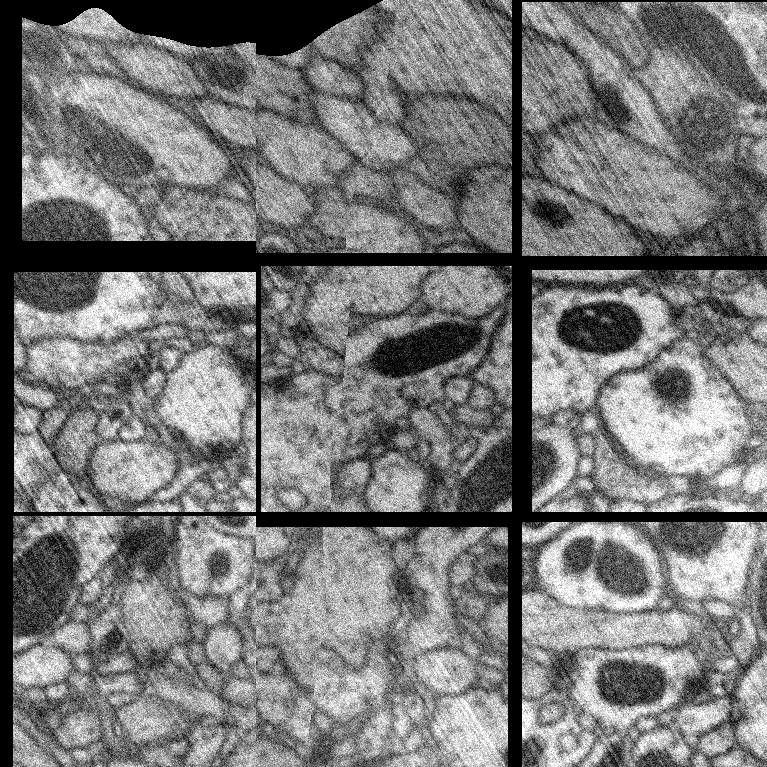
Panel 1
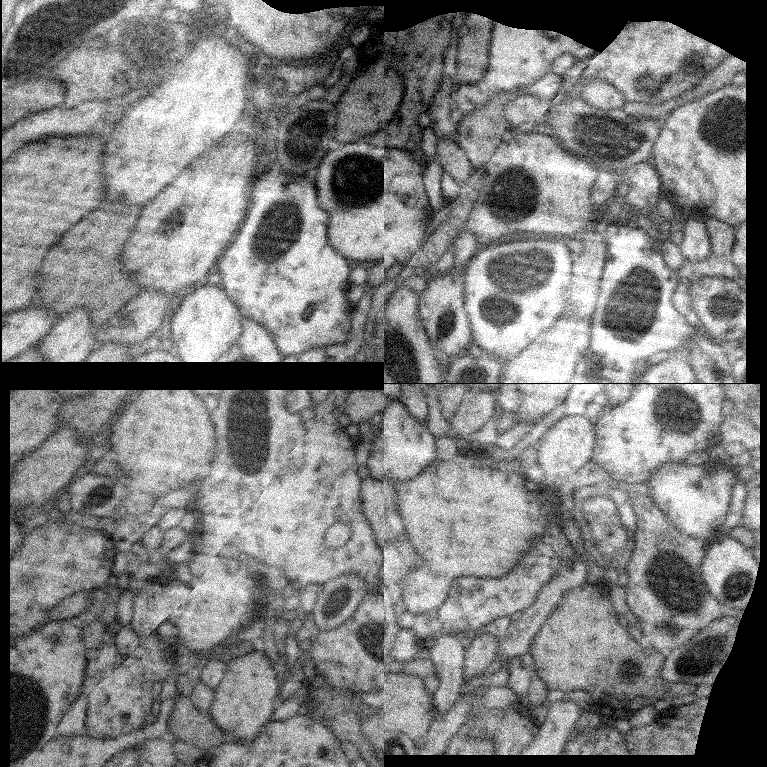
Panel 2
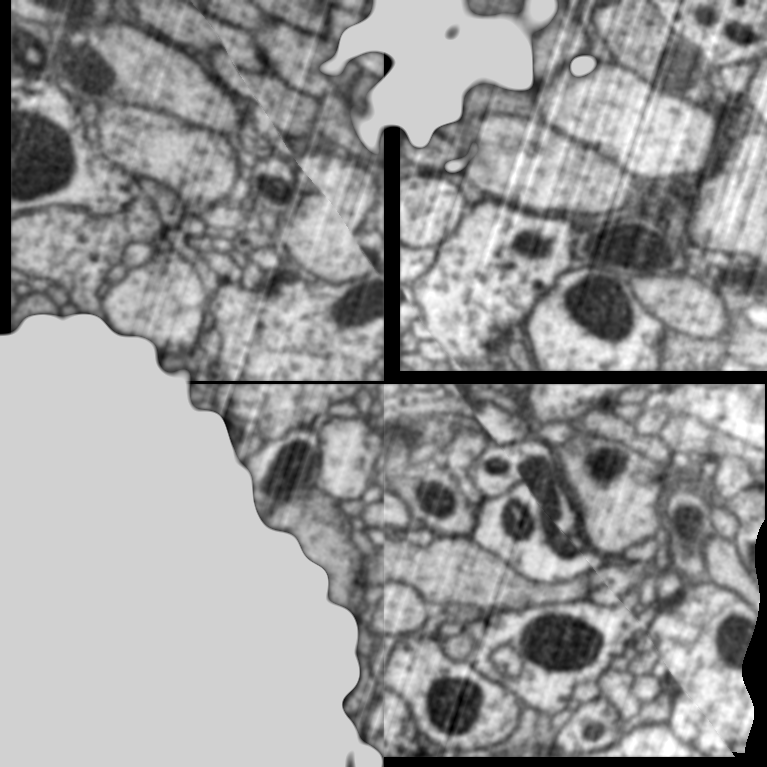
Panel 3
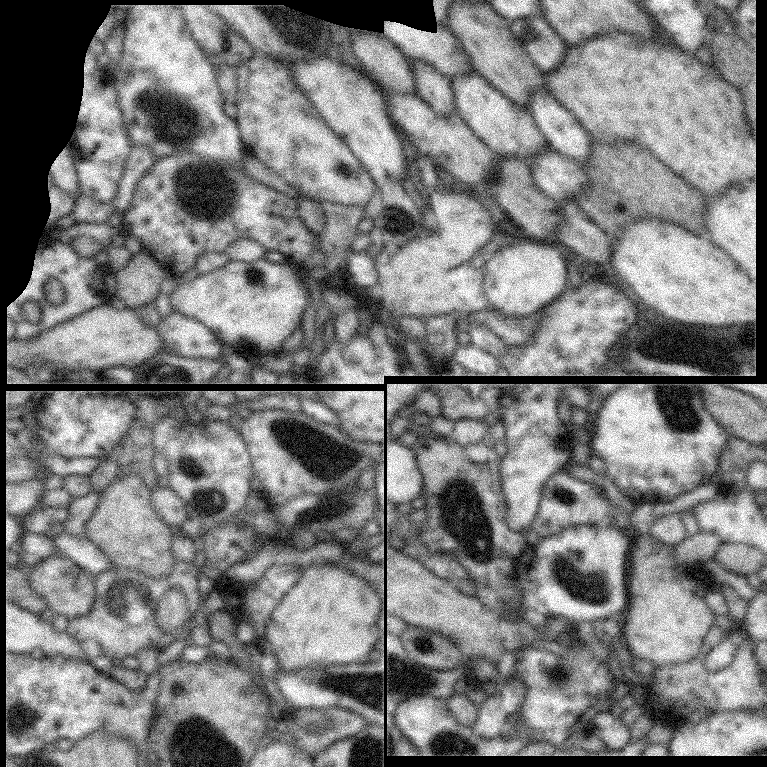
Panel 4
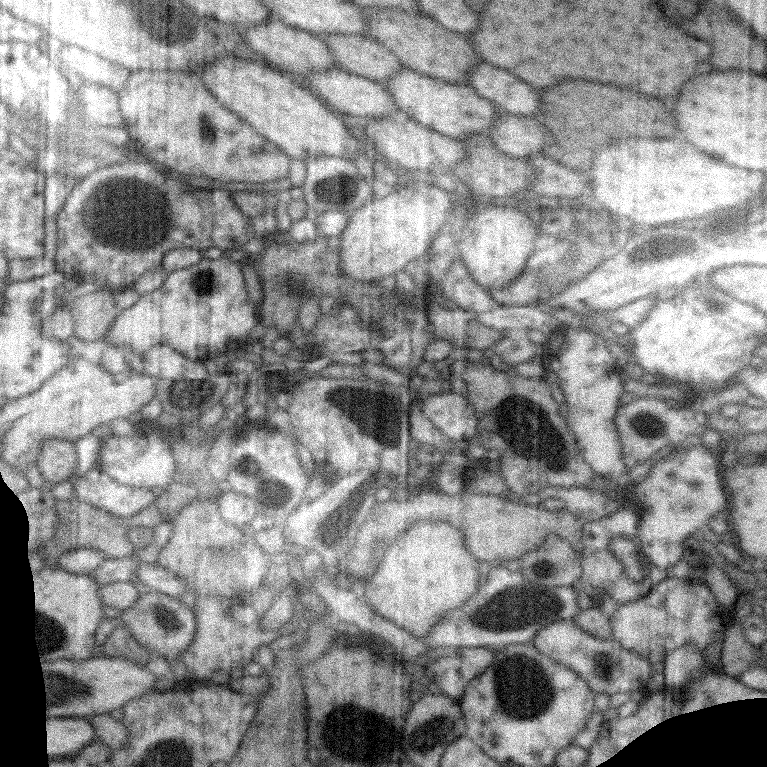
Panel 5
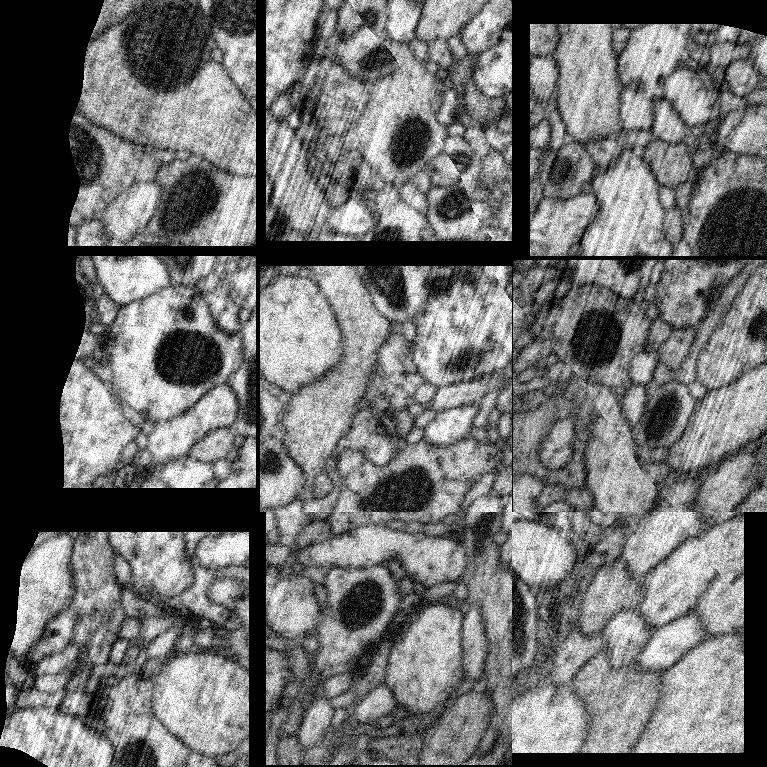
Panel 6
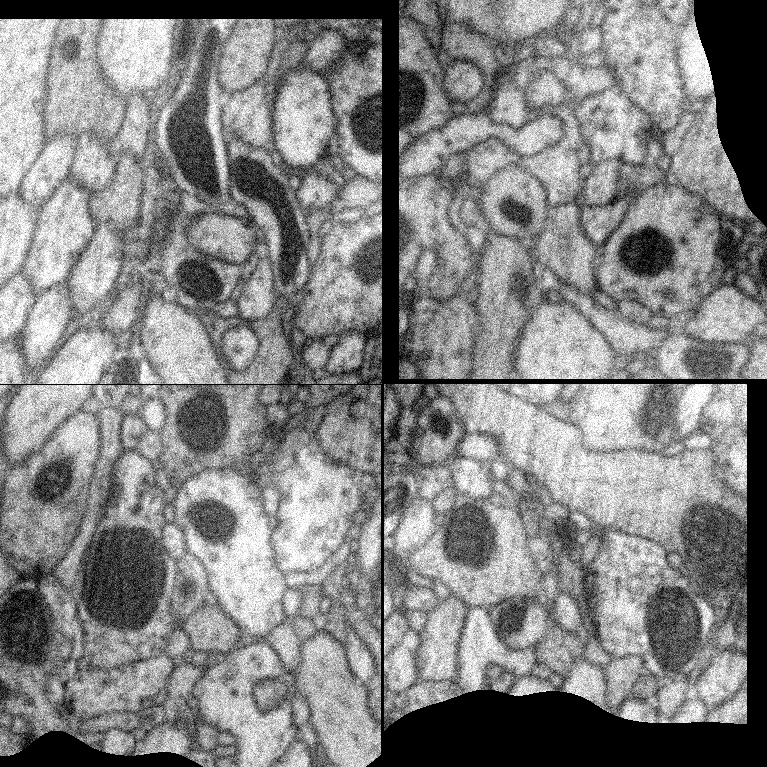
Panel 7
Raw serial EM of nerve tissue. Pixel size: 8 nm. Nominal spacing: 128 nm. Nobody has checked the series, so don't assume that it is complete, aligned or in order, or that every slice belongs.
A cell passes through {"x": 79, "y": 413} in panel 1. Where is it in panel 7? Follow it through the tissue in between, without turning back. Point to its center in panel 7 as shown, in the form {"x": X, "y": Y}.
{"x": 209, "y": 630}

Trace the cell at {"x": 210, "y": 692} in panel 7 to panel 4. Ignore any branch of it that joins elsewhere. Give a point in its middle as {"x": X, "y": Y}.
{"x": 82, "y": 281}

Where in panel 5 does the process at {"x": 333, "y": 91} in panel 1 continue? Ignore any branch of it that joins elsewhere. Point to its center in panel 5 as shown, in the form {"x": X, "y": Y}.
{"x": 445, "y": 6}

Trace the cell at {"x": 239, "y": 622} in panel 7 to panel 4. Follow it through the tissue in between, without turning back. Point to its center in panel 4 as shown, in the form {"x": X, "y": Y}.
{"x": 260, "y": 304}

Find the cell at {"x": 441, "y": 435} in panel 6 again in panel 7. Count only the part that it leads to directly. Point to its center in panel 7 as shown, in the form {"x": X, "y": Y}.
{"x": 348, "y": 357}

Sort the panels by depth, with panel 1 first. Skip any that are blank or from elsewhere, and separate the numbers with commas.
1, 2, 3, 4, 5, 6, 7

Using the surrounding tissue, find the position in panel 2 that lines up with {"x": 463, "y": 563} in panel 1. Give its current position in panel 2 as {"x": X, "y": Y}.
{"x": 477, "y": 390}

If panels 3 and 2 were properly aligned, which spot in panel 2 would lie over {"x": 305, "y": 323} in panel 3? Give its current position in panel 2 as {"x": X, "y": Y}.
{"x": 244, "y": 503}

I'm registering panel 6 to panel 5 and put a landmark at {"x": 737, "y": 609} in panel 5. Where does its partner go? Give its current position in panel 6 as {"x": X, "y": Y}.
{"x": 142, "y": 630}

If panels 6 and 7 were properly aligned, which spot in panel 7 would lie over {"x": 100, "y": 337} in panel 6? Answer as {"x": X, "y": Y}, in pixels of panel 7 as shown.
{"x": 738, "y": 244}

